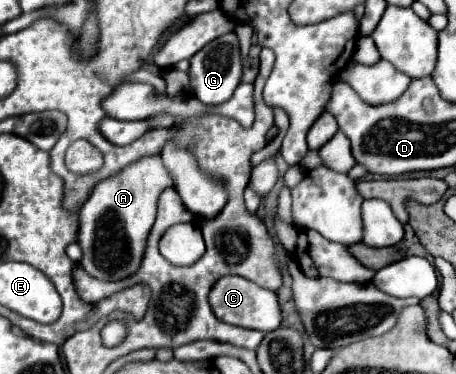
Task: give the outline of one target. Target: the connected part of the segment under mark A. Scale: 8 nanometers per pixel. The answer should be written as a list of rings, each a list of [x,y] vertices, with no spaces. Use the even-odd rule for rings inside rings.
[[[159,156],[143,158],[113,178],[101,180],[79,212],[77,244],[83,250],[81,266],[93,278],[117,282],[135,274],[143,262],[147,238],[155,222],[157,198],[163,188],[175,186]]]

